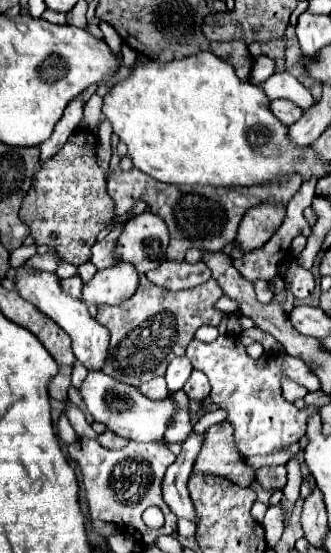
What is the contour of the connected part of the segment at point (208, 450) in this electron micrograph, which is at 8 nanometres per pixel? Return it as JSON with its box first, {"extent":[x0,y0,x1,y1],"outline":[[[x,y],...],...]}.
{"extent":[194,422,254,486],"outline":[[[228,422],[214,424],[204,432],[204,446],[196,456],[194,472],[230,478],[238,486],[250,486],[254,480],[254,472],[244,464],[244,458],[234,446],[232,426]]]}

